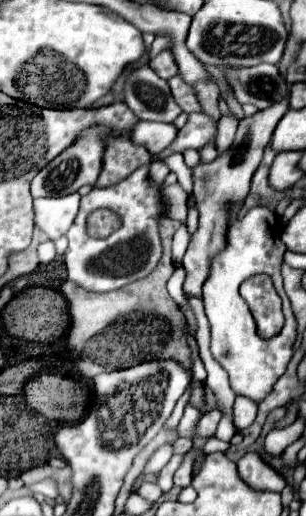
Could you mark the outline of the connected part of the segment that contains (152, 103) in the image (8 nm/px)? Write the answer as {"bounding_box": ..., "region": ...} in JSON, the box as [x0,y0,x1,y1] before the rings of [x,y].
{"bounding_box":[125,66,183,122],"region":[[[147,66],[129,74],[125,82],[125,104],[139,120],[173,122],[183,112],[179,110],[167,80],[159,78]]]}

